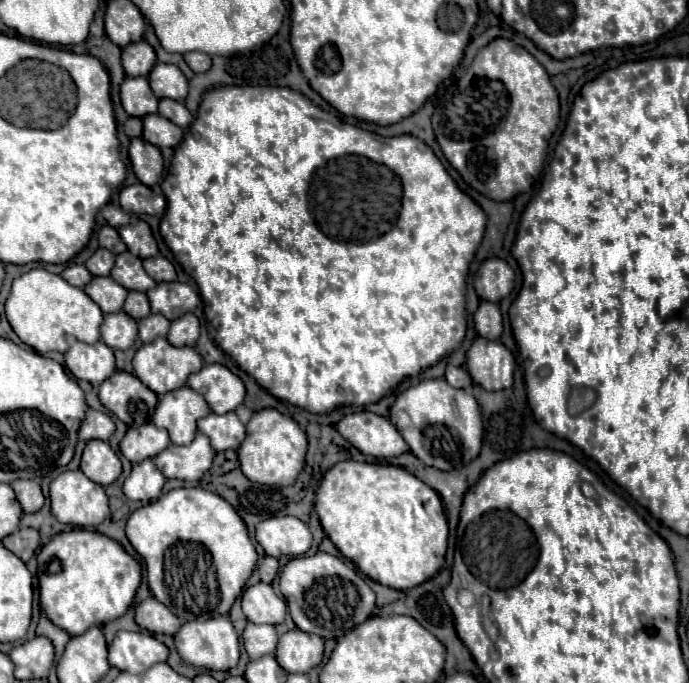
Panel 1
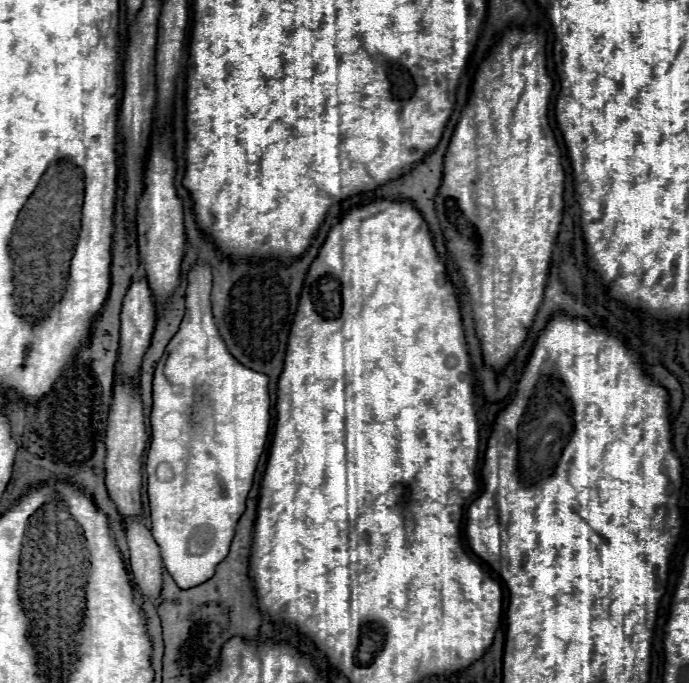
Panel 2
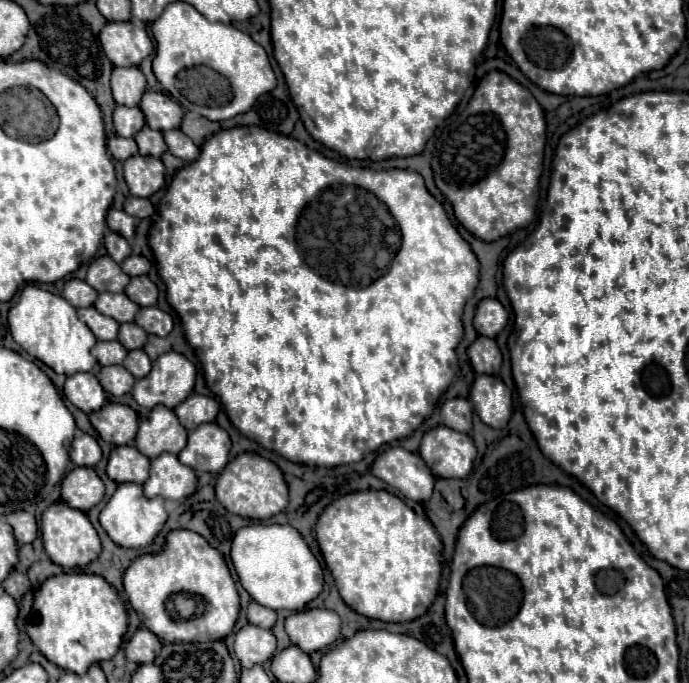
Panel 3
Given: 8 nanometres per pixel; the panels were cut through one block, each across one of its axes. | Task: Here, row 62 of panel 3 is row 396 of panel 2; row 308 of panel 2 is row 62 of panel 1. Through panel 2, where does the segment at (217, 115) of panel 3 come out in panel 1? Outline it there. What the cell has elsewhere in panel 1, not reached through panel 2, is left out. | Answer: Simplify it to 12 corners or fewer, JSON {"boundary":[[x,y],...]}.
{"boundary":[[186,52],[192,72],[208,72],[212,60],[204,52]]}

